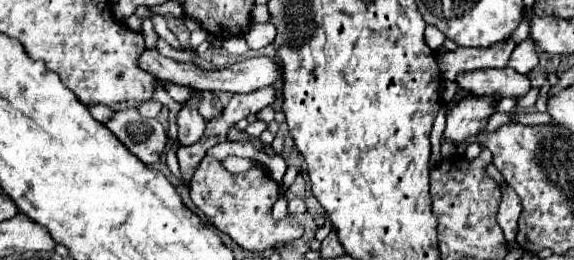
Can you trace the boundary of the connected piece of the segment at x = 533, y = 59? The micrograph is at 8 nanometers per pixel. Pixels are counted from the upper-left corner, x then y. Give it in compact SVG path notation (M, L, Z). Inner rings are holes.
M525 39L521 41L519 45L519 51L521 53L513 53L511 59L509 59L509 67L519 71L519 73L529 73L531 69L537 67L539 59L537 59L537 51L535 50L536 44L531 39ZM517 55L517 57L515 57Z

